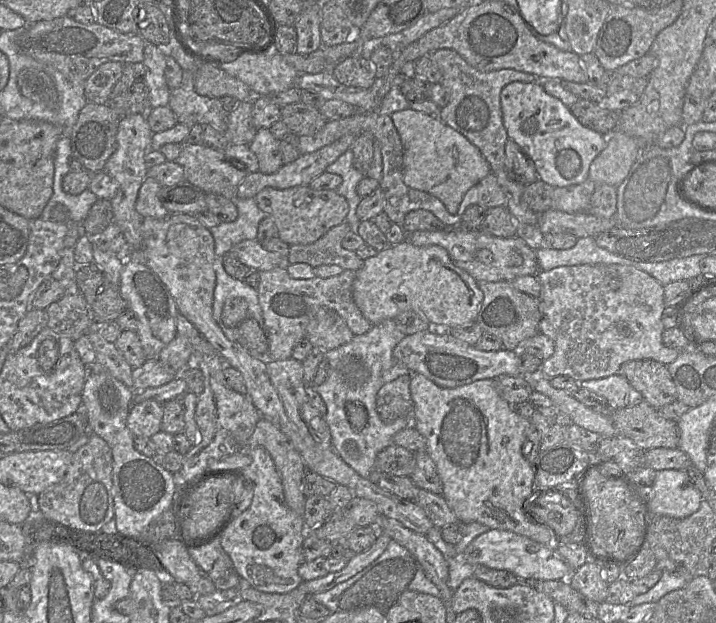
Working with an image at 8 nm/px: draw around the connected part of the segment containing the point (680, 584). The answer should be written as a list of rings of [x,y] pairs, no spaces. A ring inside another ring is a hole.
[[[676,564],[674,572],[664,570],[659,581],[649,591],[636,595],[625,606],[632,607],[643,603],[657,603],[667,593],[684,588],[692,578],[682,565]]]

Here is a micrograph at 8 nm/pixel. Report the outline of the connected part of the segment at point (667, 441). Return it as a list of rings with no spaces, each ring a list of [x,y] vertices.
[[[644,400],[639,404],[615,410],[610,419],[616,435],[628,439],[644,451],[678,447],[677,423],[662,417],[658,409]]]

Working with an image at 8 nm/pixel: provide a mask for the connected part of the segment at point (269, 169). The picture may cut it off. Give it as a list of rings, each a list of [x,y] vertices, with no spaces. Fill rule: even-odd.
[[[260,128],[249,144],[258,159],[258,171],[264,174],[276,172],[283,164],[280,140],[275,138],[269,128]]]

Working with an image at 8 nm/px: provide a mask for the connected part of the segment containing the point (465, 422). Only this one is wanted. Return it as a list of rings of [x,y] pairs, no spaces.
[[[411,373],[410,379],[410,393],[414,402],[414,408],[411,415],[411,424],[426,438],[426,451],[435,463],[438,475],[443,485],[442,496],[455,513],[458,521],[465,524],[470,522],[478,522],[487,526],[489,529],[507,530],[522,536],[526,536],[540,544],[553,545],[555,539],[546,529],[545,525],[547,524],[538,523],[538,518],[540,518],[539,515],[536,512],[531,511],[528,506],[529,501],[533,498],[534,492],[534,466],[523,456],[522,446],[528,432],[529,419],[523,418],[517,414],[514,411],[513,406],[511,406],[498,394],[495,388],[494,379],[477,380],[470,384],[455,388],[439,387],[422,374]]]

